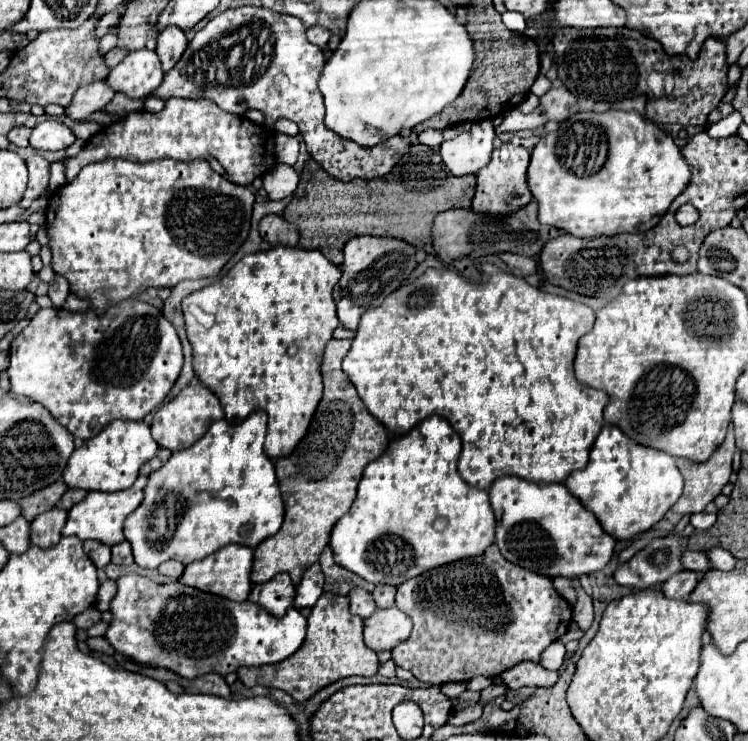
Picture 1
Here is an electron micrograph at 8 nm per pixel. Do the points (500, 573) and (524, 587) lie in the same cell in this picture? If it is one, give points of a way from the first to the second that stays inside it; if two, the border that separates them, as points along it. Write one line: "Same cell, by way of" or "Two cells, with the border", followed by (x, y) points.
Same cell, by way of (508, 589)

